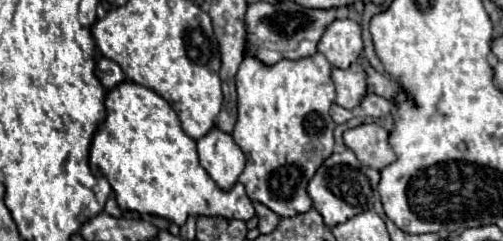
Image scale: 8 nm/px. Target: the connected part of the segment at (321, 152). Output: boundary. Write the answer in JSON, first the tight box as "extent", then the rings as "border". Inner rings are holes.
{"extent":[234,54,336,216],"border":[[[246,54],[238,74],[238,120],[234,140],[246,156],[246,168],[240,182],[250,200],[262,202],[278,216],[298,216],[312,208],[308,182],[332,154],[334,128],[330,106],[336,98],[332,82],[332,66],[322,54],[300,60],[278,60],[268,66]]]}

